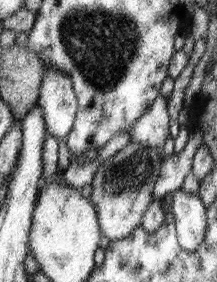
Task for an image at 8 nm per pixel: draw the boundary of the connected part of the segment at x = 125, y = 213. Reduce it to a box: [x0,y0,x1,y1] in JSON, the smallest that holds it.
[90,142,163,242]

